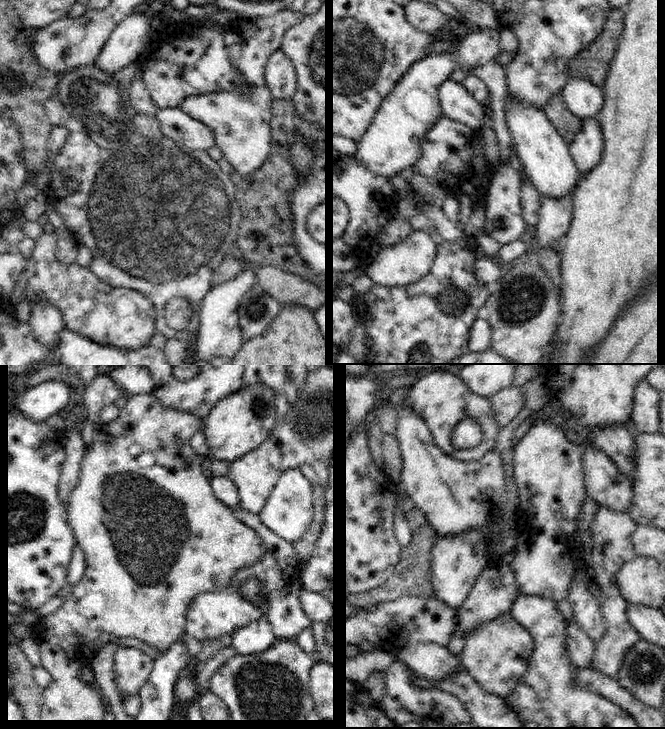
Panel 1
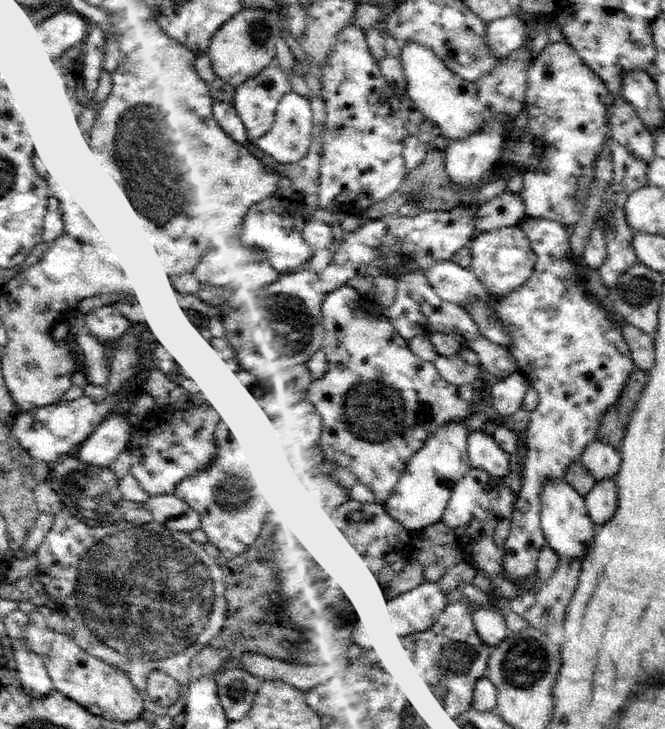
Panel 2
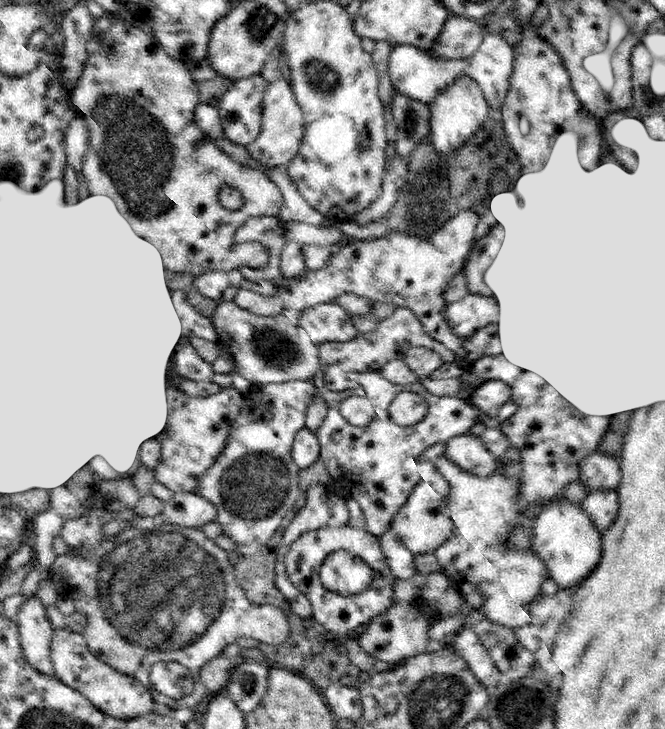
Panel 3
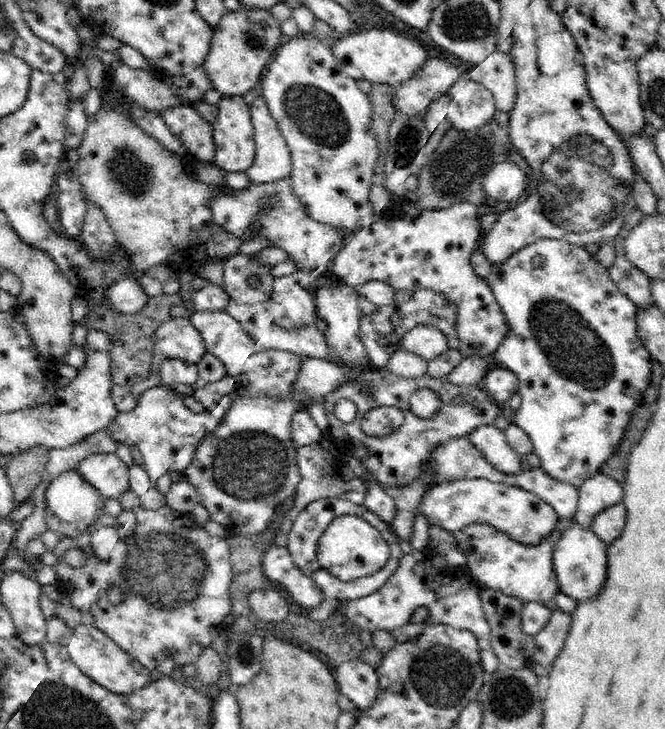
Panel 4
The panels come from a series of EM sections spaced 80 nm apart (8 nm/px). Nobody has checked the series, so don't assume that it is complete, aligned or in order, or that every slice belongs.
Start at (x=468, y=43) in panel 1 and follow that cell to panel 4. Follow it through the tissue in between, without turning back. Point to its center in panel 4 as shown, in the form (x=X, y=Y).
(x=500, y=383)

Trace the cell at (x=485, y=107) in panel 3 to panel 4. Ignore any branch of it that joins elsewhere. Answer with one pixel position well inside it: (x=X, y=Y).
(x=466, y=105)

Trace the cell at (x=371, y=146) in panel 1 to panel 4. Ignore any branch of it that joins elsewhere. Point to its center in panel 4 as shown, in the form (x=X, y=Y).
(x=453, y=505)

